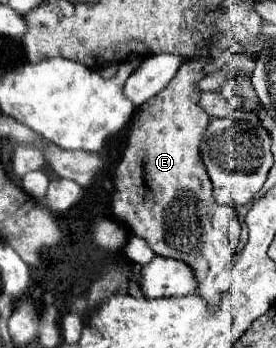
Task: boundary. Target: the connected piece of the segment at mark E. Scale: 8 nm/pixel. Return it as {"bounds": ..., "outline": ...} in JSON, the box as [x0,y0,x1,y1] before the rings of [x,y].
{"bounds":[113,59,241,305],"outline":[[[189,59],[181,63],[181,69],[173,81],[161,93],[137,107],[127,139],[127,149],[115,171],[117,193],[113,199],[113,213],[125,225],[129,225],[135,235],[143,237],[157,255],[173,257],[191,265],[199,283],[197,295],[201,295],[207,303],[217,305],[225,287],[227,269],[237,253],[241,223],[231,207],[217,205],[217,201],[213,201],[213,185],[201,161],[201,141],[211,117],[201,109],[201,105],[197,105],[197,97],[203,93],[199,89],[199,81],[205,77],[205,67],[211,61],[213,59]]]}

